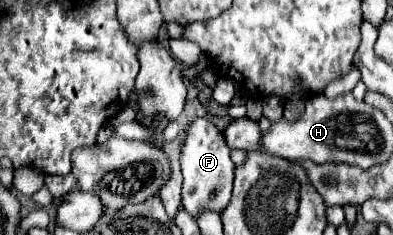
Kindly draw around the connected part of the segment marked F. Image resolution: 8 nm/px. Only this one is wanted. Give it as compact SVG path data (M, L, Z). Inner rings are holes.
M193 118L185 142L181 148L181 170L183 170L183 208L191 216L199 216L205 206L213 206L213 210L223 212L223 208L229 204L231 188L233 188L233 170L235 164L229 156L229 146L225 144L223 134L217 130L213 122L207 118Z

